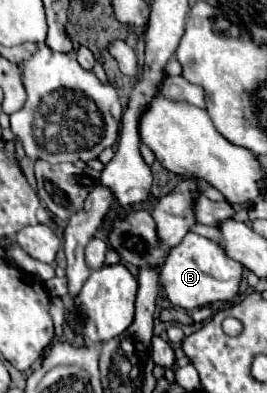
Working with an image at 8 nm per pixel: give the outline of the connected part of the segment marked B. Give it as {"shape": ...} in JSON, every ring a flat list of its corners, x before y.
{"shape":[[190,231,176,247,170,249,166,265,160,271,160,285,164,285,164,293,174,307,196,309,214,301,230,301,238,293,242,271,244,267,230,259,220,243]]}

